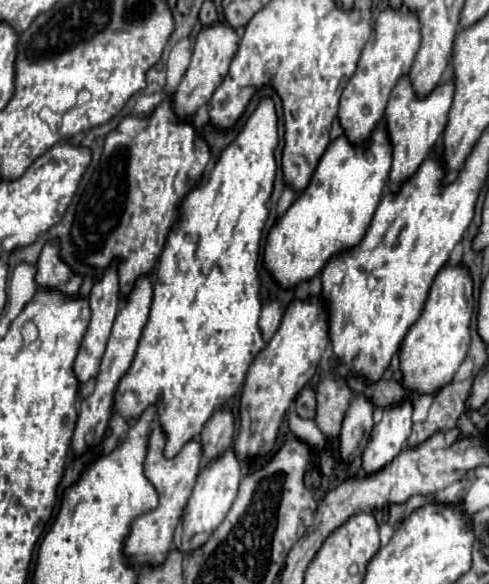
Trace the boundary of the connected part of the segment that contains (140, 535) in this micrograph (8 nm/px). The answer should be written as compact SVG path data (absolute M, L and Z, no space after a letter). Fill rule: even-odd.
M155 423L155 429L149 437L149 453L145 459L145 477L157 489L159 505L157 505L157 509L147 511L141 517L137 517L137 521L133 521L129 541L125 541L125 553L129 553L129 557L133 557L133 561L137 561L137 565L143 565L145 561L161 561L161 557L165 557L165 553L169 553L169 549L173 547L173 531L183 515L183 509L187 505L187 499L191 495L191 489L195 485L197 473L203 463L203 447L197 439L191 439L173 459L163 457L165 441L167 439L165 439L163 429L159 427L159 423Z

